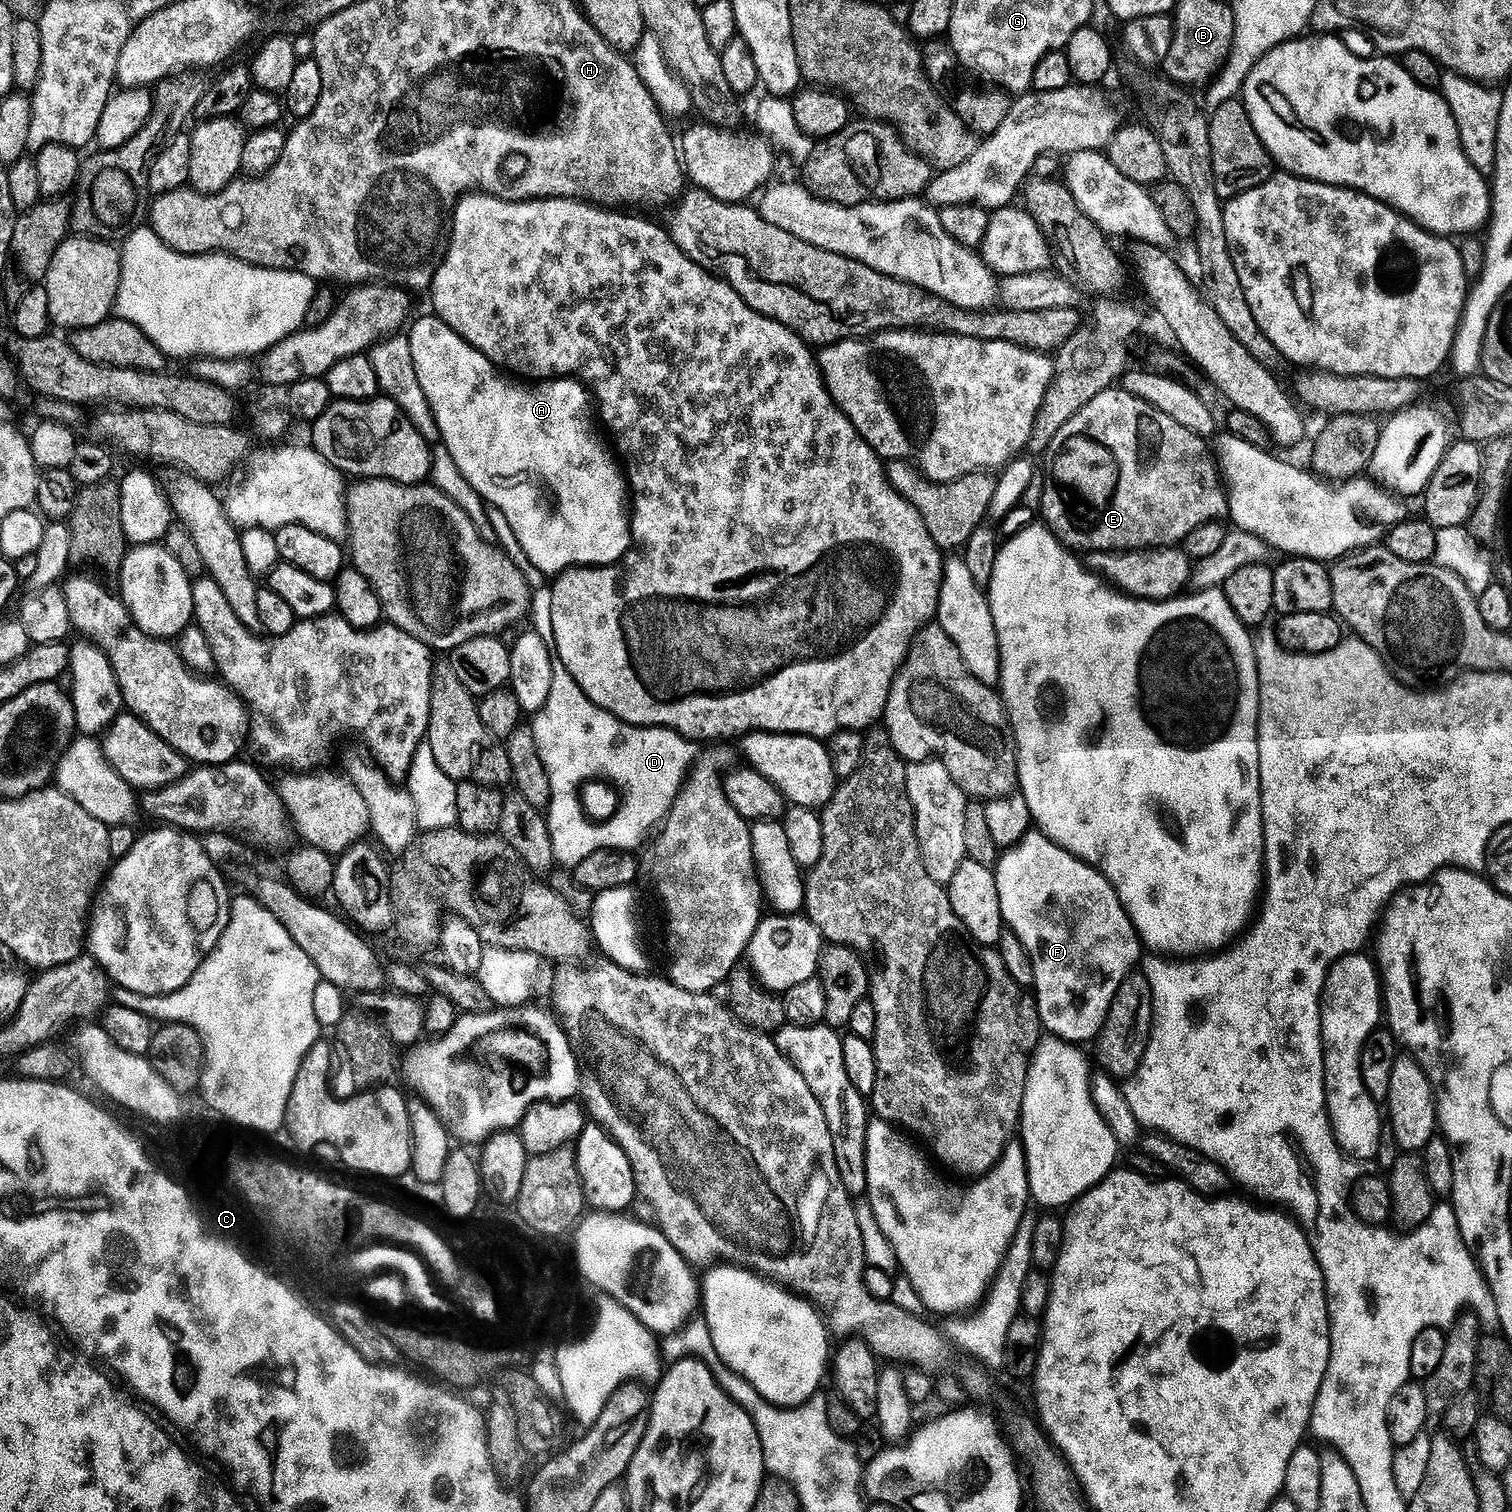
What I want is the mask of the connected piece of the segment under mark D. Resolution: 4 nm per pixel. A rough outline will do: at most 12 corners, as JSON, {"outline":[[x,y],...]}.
{"outline":[[552,665],[530,727],[548,776],[603,778],[651,833],[698,759],[638,728]]}

